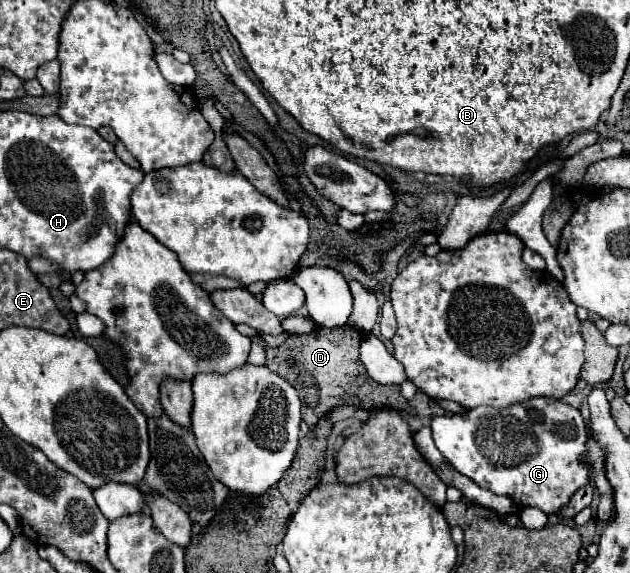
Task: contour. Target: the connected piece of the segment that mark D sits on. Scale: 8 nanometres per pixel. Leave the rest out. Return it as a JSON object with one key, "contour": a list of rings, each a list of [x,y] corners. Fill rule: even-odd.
{"contour":[[[349,325],[327,329],[317,327],[309,335],[289,335],[289,339],[281,347],[267,347],[267,367],[287,379],[299,393],[303,403],[301,415],[309,427],[315,427],[321,417],[333,411],[339,405],[353,405],[357,409],[397,409],[415,415],[415,409],[401,395],[399,385],[379,385],[375,383],[363,369],[359,361],[359,343],[361,333]],[[293,357],[297,361],[295,367],[287,363]]]}

